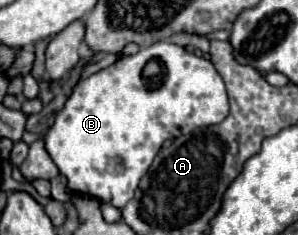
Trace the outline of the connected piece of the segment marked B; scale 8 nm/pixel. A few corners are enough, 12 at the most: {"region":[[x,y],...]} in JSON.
{"region":[[155,42],[83,78],[45,134],[123,208],[167,138],[223,122],[215,66]]}

